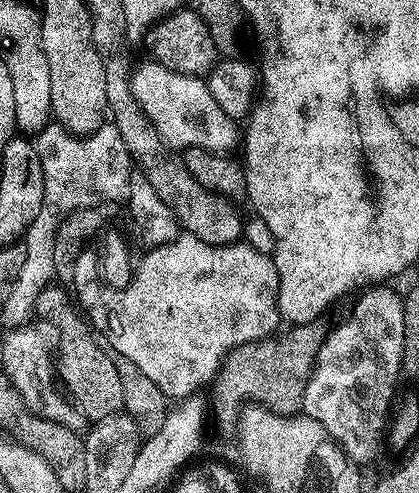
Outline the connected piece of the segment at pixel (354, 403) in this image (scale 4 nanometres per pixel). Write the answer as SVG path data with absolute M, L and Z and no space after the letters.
M373 287L362 292L358 296L362 297L358 299L353 315L325 338L300 403L304 416L318 421L345 450L345 456L358 466L375 460L381 449L383 450L387 422L390 420L391 406L395 401L393 392L397 389L397 376L400 378L403 373L403 297L400 292L392 293L385 288L389 287Z

